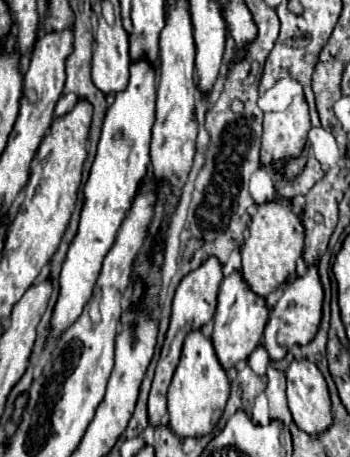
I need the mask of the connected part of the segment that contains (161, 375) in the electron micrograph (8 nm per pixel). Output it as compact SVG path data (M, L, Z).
M209 257L199 269L191 271L187 277L181 279L175 297L173 297L173 311L171 311L171 323L165 335L165 343L161 347L161 357L155 369L155 377L153 377L153 385L149 391L149 425L161 425L167 419L167 387L171 383L171 377L175 373L175 367L179 363L181 357L181 349L183 349L183 341L185 337L195 331L201 329L203 325L207 325L213 315L215 315L215 307L217 307L217 291L219 285L223 281L223 271L221 271L221 263L215 257Z

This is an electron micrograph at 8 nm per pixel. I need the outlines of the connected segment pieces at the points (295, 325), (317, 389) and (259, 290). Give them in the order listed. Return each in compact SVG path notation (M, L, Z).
M313 265L307 269L307 273L301 279L295 279L289 287L285 287L281 299L277 301L275 309L269 315L263 333L263 347L267 349L273 361L281 361L291 345L295 343L305 345L307 339L311 341L315 337L321 323L321 305L323 305L323 287L317 275L317 267Z
M307 359L291 363L291 367L287 369L287 401L289 401L293 421L303 433L319 435L331 427L331 421L333 421L331 399L329 399L325 377L321 375L321 371L317 369L315 363L311 363Z
M273 199L257 207L257 213L251 219L249 237L241 249L243 261L239 269L253 293L257 293L259 297L267 297L295 273L295 263L303 253L303 237L305 229L301 217L293 213L289 199L283 199L283 203Z

